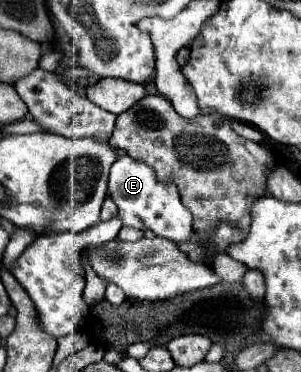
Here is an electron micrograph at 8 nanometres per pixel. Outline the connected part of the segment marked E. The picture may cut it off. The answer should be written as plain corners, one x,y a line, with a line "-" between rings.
120,155
112,169
108,181
108,195
118,207
118,217
126,227
132,229
150,229
158,237
170,241
188,241
192,233
192,213
182,205
180,191
174,181
162,183
154,169
144,165
140,159
132,159
130,155

